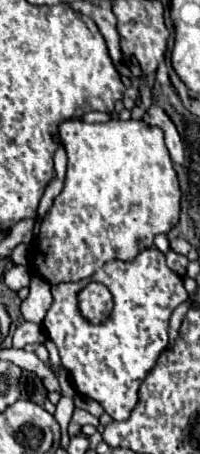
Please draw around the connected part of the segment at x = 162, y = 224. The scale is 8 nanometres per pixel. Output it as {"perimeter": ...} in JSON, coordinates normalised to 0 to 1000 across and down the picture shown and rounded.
{"perimeter":[[[335,264],[295,273],[295,300],[345,348],[325,410],[205,489],[155,573],[165,599],[245,626],[445,612],[565,568],[655,577],[705,551],[765,542],[785,515],[845,511],[895,489],[900,474],[905,419],[805,282],[745,278],[715,264],[545,264],[525,273]]]}

